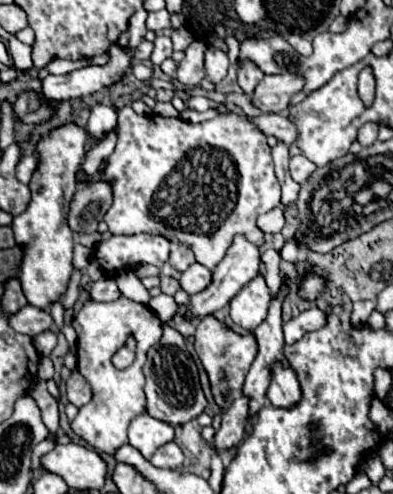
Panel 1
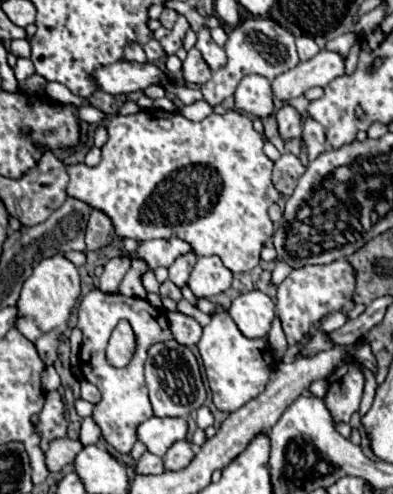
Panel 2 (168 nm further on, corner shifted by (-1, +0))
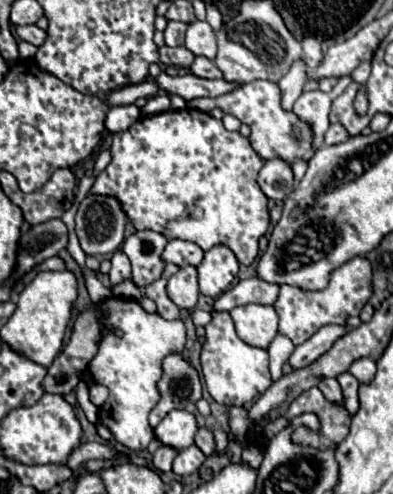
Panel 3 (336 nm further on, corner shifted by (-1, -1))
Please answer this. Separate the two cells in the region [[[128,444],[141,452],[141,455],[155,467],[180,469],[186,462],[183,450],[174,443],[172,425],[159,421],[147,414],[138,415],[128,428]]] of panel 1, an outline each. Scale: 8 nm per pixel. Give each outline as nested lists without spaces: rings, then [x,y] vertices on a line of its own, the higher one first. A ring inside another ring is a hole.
[[[147,412],[135,417],[129,425],[128,444],[138,449],[147,460],[170,441],[174,441],[172,425],[151,417]]]
[[[174,441],[159,447],[148,461],[161,469],[180,469],[186,465],[183,464],[183,461],[186,462],[183,450]]]

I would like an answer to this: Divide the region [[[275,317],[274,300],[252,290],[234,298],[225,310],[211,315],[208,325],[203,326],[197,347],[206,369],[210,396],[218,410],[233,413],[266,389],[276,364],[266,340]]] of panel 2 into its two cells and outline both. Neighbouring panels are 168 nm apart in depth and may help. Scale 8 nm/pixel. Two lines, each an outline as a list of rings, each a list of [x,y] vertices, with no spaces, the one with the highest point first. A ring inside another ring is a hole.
[[[255,290],[234,298],[226,310],[240,332],[252,339],[266,339],[276,317],[274,300]]]
[[[227,310],[211,315],[208,325],[203,326],[200,341],[197,344],[213,403],[218,410],[233,413],[247,401],[264,392],[274,368],[275,356],[267,340],[245,337]]]

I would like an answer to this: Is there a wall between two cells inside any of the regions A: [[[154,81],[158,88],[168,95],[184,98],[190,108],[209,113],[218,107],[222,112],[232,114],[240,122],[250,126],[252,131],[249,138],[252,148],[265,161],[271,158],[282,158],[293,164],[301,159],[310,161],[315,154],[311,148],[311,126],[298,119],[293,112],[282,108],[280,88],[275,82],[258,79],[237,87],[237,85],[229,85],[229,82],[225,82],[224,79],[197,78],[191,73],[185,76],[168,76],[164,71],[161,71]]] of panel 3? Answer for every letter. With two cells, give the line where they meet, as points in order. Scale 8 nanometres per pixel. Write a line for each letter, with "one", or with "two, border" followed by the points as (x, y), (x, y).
A: two, border (236, 88), (232, 88), (216, 97), (200, 96), (193, 97), (188, 101)

